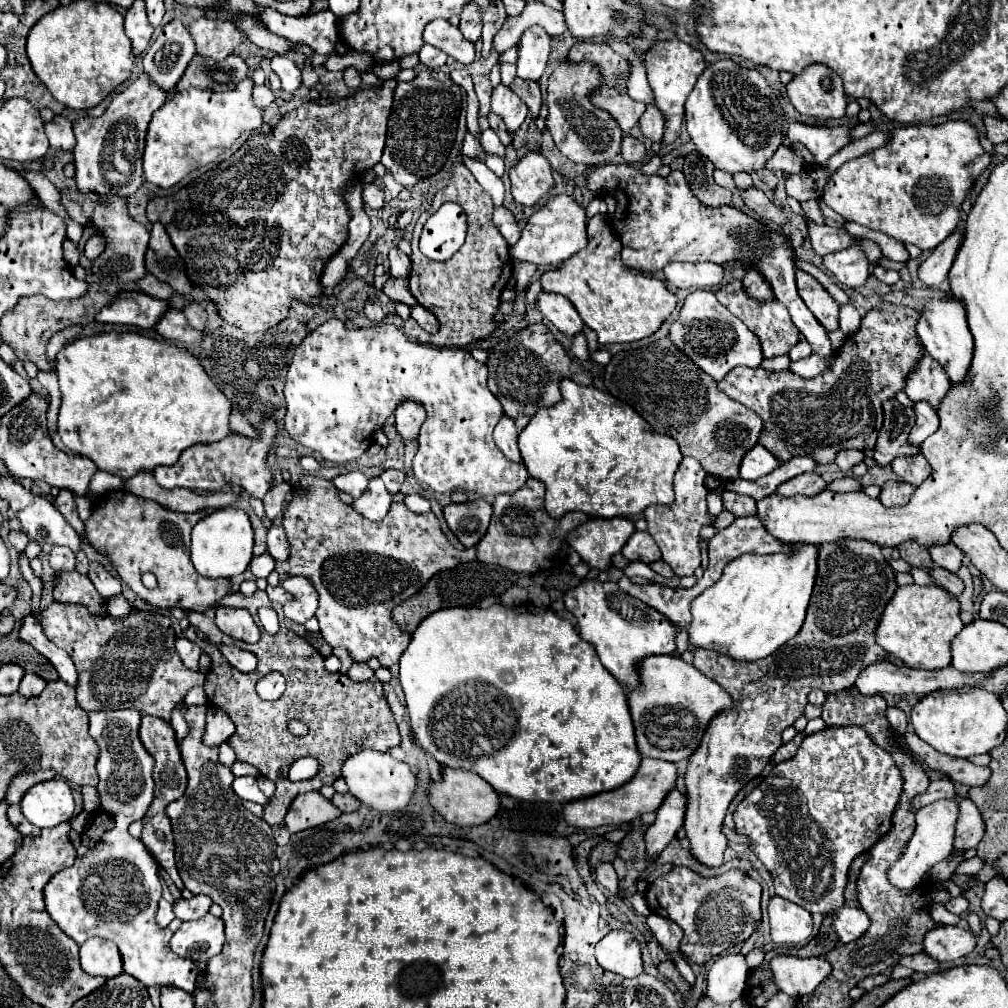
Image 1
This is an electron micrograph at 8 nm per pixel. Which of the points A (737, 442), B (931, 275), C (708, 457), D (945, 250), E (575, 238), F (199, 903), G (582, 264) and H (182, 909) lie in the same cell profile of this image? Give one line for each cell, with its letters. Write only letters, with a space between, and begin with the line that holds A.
A C
B D
E
F H
G

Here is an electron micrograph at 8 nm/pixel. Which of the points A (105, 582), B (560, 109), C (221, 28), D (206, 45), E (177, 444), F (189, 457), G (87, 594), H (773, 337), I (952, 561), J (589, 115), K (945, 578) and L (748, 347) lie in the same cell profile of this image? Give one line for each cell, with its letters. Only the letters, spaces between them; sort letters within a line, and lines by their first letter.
A
B J
C D
E
F
G
H
I
K
L

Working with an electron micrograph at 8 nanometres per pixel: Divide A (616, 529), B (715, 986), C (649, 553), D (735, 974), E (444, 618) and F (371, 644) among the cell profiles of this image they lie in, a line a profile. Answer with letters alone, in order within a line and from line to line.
A
B D
C
E
F

